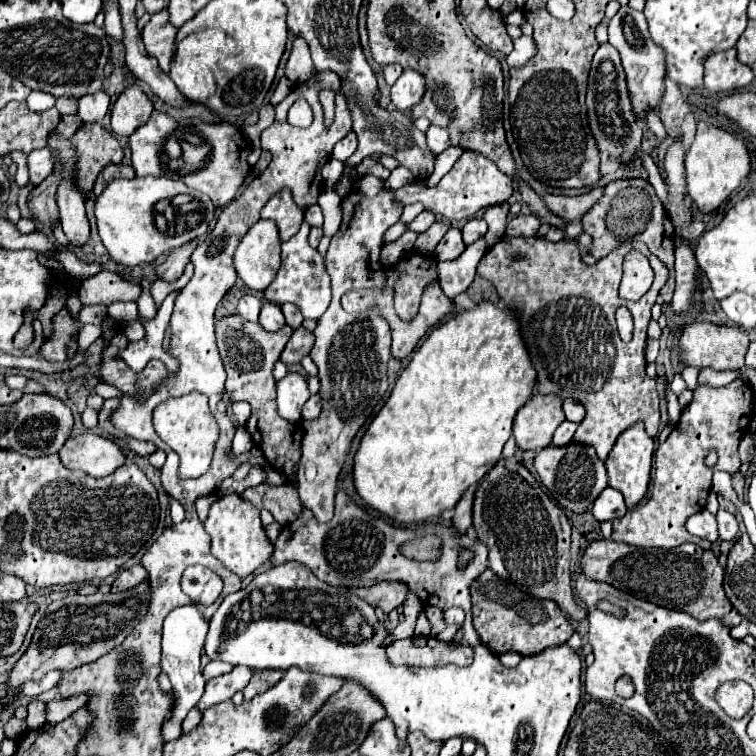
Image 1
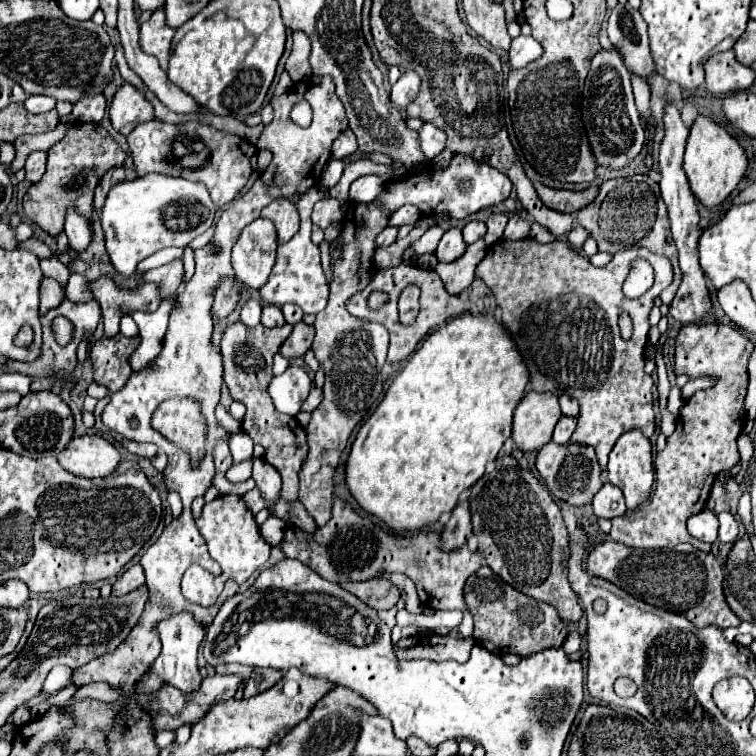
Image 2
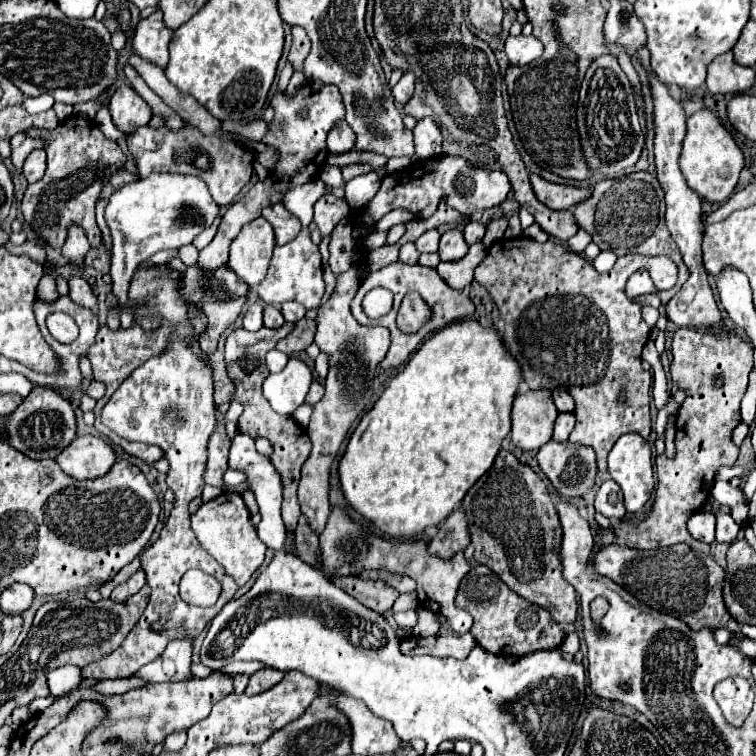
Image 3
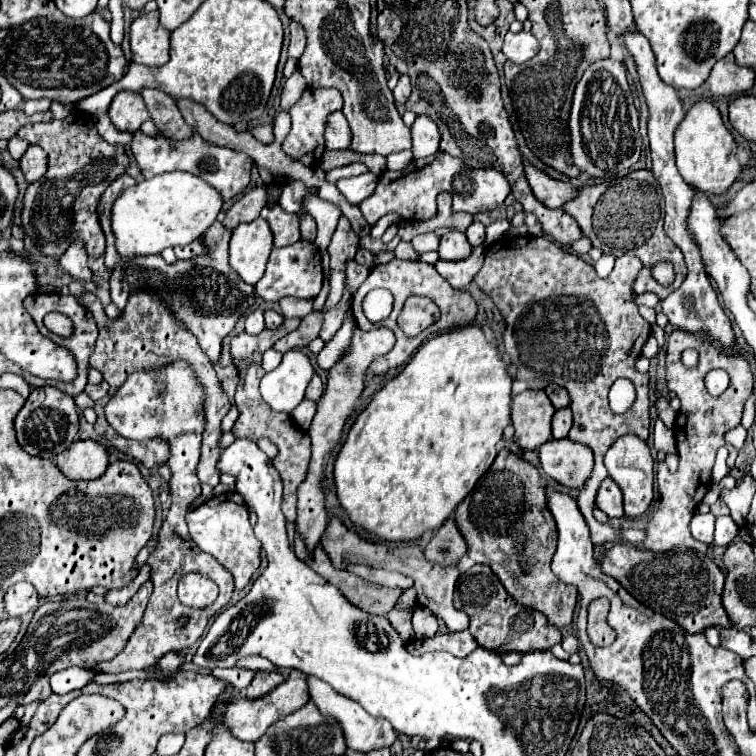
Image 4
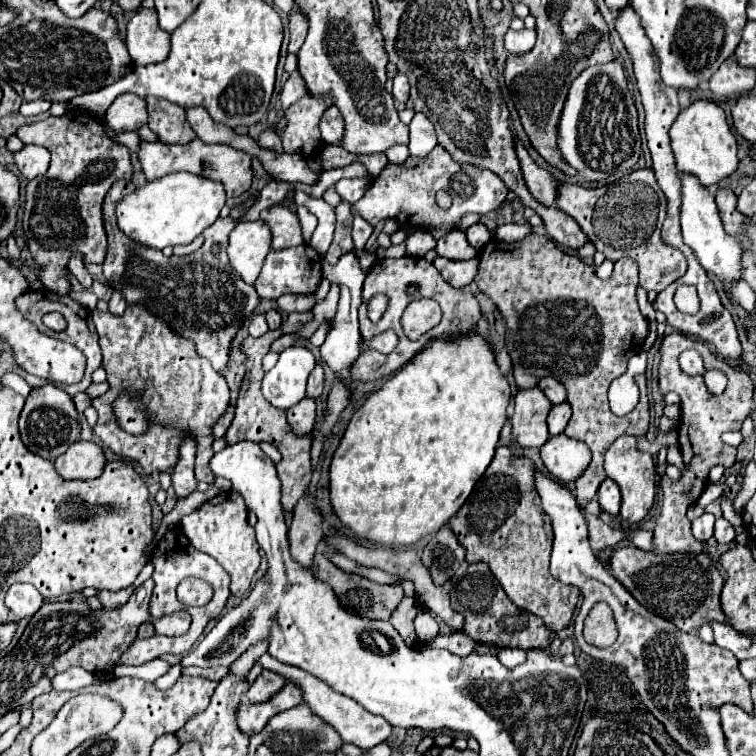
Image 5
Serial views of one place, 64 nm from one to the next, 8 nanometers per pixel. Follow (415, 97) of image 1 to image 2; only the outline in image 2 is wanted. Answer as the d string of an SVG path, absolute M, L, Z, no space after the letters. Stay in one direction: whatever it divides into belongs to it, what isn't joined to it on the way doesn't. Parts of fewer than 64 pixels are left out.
M406 70L392 86L392 104L398 108L406 108L416 98L418 88L420 88L420 76L416 76L416 72L412 70Z

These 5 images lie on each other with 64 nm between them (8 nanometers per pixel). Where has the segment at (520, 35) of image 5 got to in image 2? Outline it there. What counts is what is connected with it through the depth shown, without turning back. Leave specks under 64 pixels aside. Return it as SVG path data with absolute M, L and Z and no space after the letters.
M532 36L514 38L510 44L510 50L508 50L508 58L510 58L512 68L524 68L526 64L530 64L532 60L536 60L540 56L542 56L542 46Z

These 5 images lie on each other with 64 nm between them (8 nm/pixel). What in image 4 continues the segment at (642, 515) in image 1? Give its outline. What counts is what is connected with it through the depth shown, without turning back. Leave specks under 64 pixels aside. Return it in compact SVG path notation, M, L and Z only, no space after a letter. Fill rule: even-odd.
M674 330L668 338L668 348L666 348L666 386L682 402L680 412L676 416L676 426L674 426L680 464L678 464L678 470L674 474L668 472L664 462L658 464L656 482L658 482L658 492L660 492L662 502L660 502L658 512L654 514L654 518L648 524L648 538L644 542L644 548L652 550L652 552L668 552L676 546L686 546L686 548L692 548L696 552L706 552L708 546L692 538L688 524L690 524L690 518L694 516L694 510L698 508L700 500L704 498L704 494L712 486L710 470L714 466L716 450L720 446L728 448L728 460L726 462L728 462L728 466L734 466L736 448L728 446L722 436L726 430L732 430L740 424L744 402L752 396L752 390L754 390L754 378L752 378L750 364L746 358L730 356L718 344L714 346L714 340L710 340L706 336L690 334L684 330ZM686 348L698 350L698 354L702 358L700 364L692 370L684 368L680 362L680 354ZM712 368L724 368L730 374L730 386L718 398L710 396L708 390L704 388L704 376Z

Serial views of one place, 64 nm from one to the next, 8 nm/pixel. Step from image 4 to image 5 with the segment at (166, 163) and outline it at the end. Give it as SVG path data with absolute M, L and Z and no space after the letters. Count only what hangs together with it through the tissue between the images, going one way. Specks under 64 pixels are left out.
M194 138L190 144L184 146L166 146L162 142L142 142L138 152L142 172L148 180L160 180L172 172L192 172L204 178L220 180L230 198L242 196L252 186L252 160L250 154L244 150L236 150L230 144L204 144L200 138Z

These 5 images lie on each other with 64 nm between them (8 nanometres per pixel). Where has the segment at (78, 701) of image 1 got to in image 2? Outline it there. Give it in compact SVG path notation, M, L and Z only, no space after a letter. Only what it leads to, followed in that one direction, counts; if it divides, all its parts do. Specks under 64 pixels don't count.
M92 682L88 686L82 686L74 694L74 700L78 700L78 698L96 698L96 700L104 700L104 702L114 702L118 696L122 696L120 688L112 688L108 682Z

